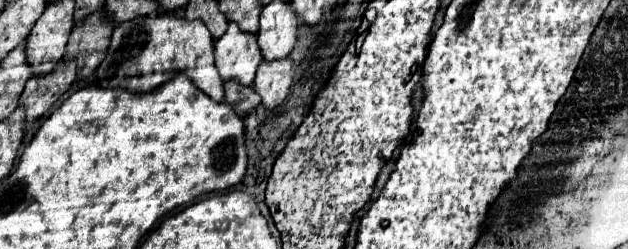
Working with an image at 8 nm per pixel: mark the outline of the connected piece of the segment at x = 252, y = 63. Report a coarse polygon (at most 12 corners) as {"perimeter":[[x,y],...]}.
{"perimeter":[[236,23],[214,43],[224,81],[254,81],[262,63],[254,33]]}

